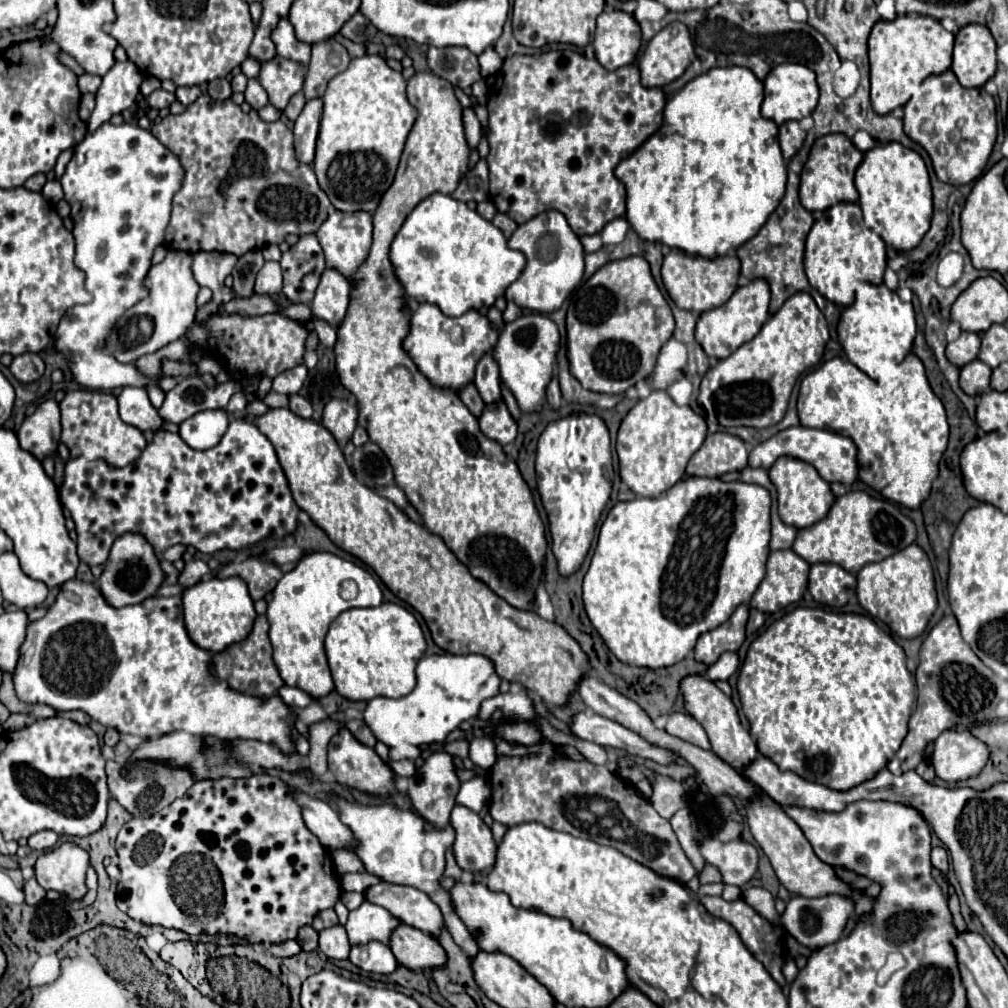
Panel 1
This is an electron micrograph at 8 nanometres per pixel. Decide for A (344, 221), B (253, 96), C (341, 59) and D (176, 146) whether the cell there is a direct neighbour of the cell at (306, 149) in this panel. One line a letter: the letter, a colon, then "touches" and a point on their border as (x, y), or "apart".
A: apart
B: apart
C: touches (314, 97)
D: touches (295, 151)

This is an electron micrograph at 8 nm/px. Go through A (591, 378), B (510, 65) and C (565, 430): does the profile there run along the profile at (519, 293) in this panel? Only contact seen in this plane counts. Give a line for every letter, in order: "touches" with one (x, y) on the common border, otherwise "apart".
A: touches (574, 290)
B: touches (556, 211)
C: apart

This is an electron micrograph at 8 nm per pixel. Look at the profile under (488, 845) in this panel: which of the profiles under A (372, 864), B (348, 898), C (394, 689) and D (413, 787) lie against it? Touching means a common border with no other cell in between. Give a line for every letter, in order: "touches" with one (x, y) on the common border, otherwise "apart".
A: touches (454, 834)
B: apart
C: apart
D: touches (450, 813)

